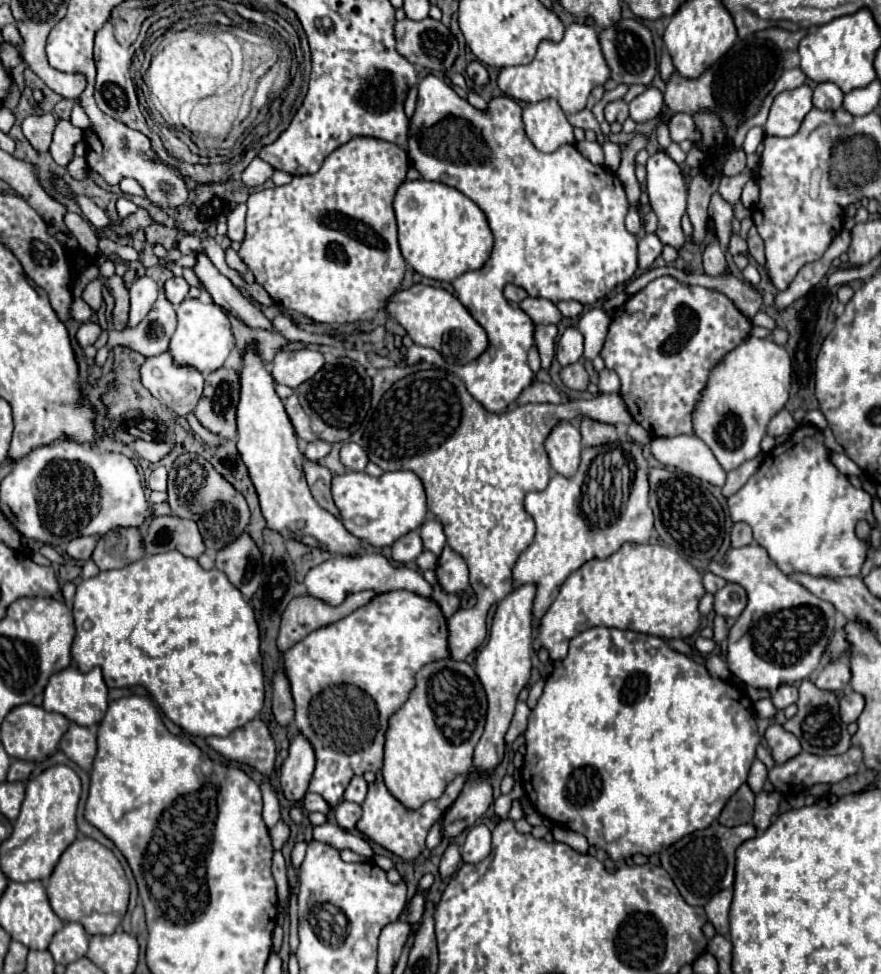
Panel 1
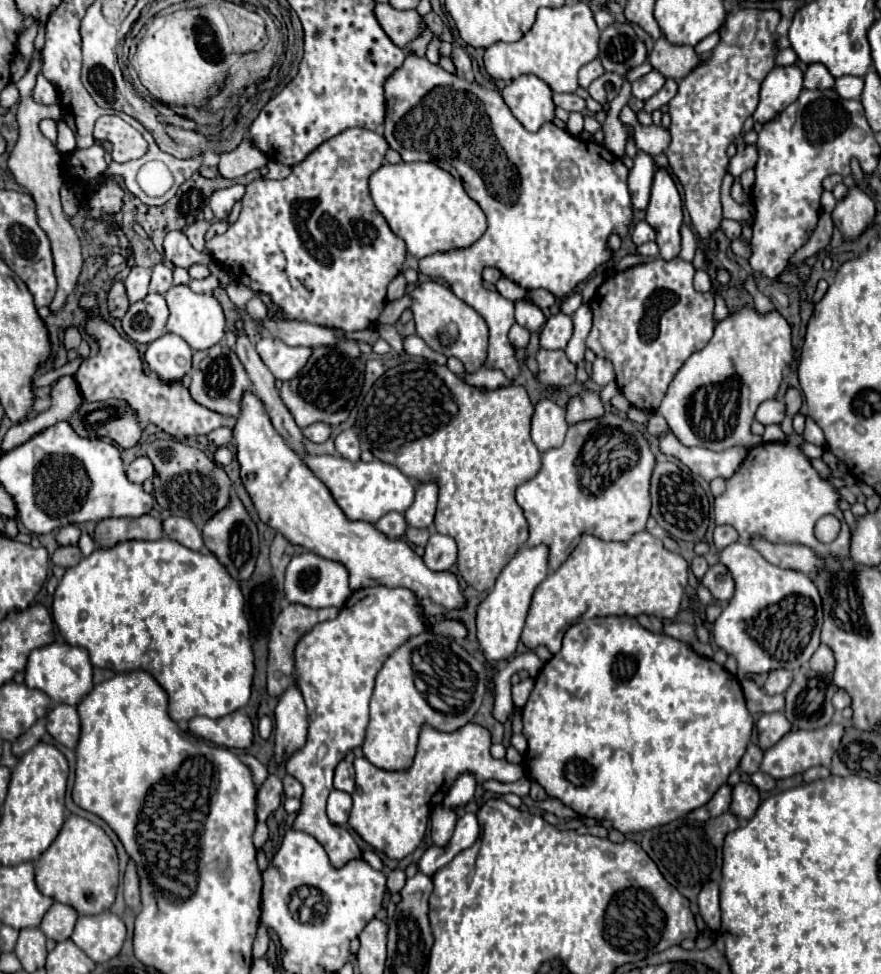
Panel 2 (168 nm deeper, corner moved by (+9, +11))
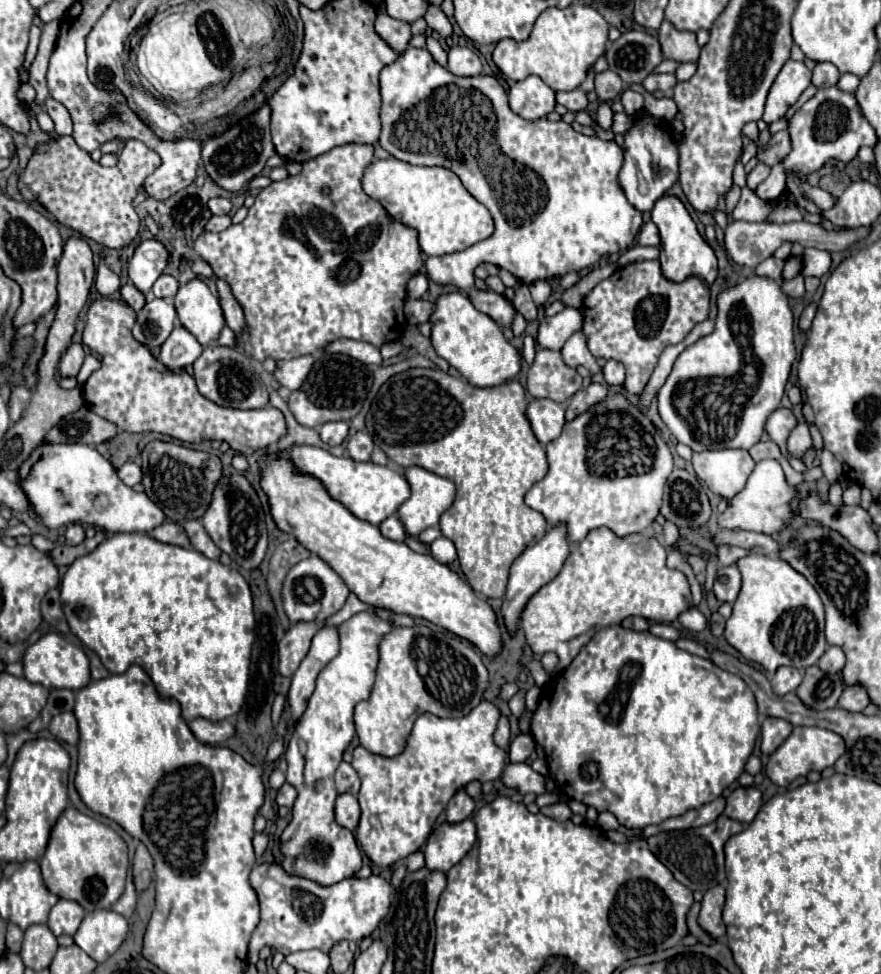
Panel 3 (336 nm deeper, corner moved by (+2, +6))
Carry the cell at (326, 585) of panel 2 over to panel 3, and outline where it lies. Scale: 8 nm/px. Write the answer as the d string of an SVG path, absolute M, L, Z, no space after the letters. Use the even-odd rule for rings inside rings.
M312 554L306 560L300 560L296 566L292 566L292 570L288 572L286 580L284 580L284 588L282 588L282 598L284 598L284 610L286 616L290 618L290 622L324 622L328 616L336 614L344 602L348 600L350 590L344 584L344 580L316 554Z

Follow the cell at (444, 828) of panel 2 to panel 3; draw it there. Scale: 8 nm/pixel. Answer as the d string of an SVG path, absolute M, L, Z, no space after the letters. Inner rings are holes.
M458 790L452 798L452 802L448 802L446 810L444 810L444 816L446 816L446 822L448 824L458 824L466 818L470 818L470 814L474 812L474 800L464 792L464 790Z

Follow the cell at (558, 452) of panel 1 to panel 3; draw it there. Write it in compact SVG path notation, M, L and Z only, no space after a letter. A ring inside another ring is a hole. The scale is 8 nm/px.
M538 398L530 402L526 408L526 416L542 446L556 440L562 434L562 428L566 424L564 408L550 398Z

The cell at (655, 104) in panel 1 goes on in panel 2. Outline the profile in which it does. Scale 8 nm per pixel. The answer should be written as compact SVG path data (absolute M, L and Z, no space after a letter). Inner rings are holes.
M651 71L647 73L645 77L633 81L633 97L641 99L641 101L647 101L649 97L653 97L661 87L665 85L665 77L659 73L659 71Z

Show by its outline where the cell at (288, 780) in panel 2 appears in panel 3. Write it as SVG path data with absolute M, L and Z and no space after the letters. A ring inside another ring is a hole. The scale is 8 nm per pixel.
M286 782L286 784L278 790L276 802L278 802L278 806L292 806L292 804L296 802L296 788Z

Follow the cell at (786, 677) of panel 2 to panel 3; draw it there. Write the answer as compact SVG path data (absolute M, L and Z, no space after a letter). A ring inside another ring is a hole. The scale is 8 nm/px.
M782 666L782 668L776 670L776 674L772 678L772 690L774 690L774 694L784 696L788 692L794 692L800 686L800 682L802 682L802 672L800 670Z

